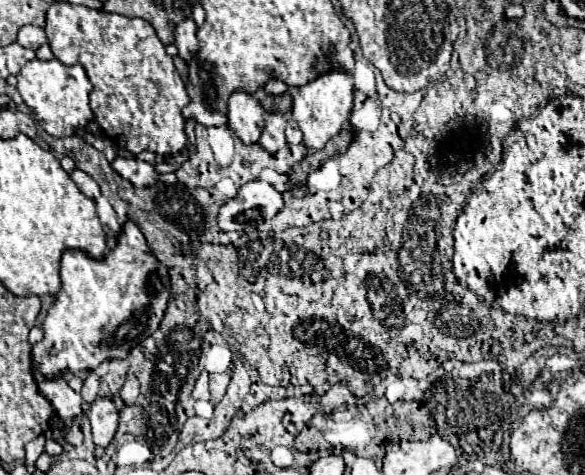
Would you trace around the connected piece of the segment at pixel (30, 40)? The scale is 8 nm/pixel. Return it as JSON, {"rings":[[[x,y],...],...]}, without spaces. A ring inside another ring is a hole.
{"rings":[[[27,25],[27,27],[23,27],[23,29],[19,31],[17,43],[19,43],[21,47],[27,47],[27,49],[33,49],[33,51],[35,51],[35,49],[39,49],[41,45],[47,43],[47,35],[45,35],[45,31],[43,31],[41,27]]]}

